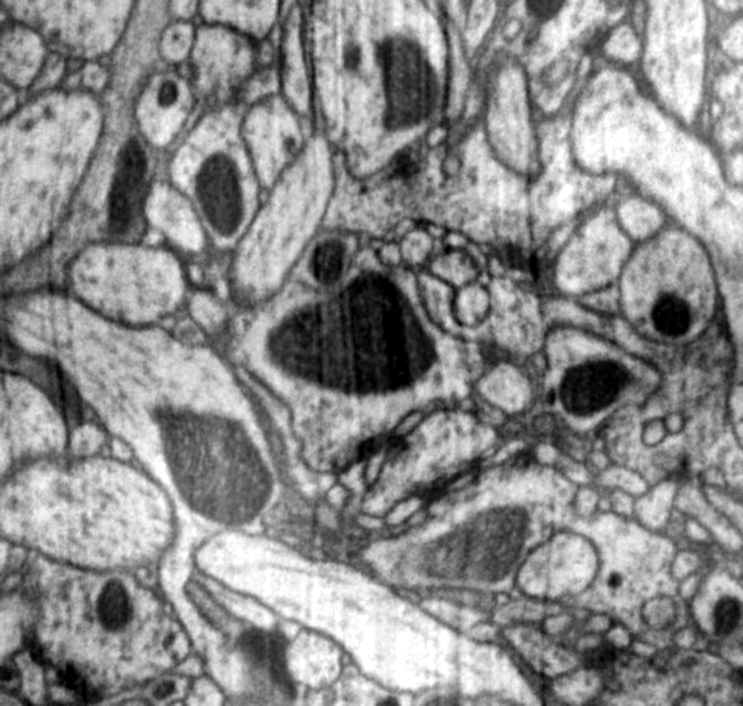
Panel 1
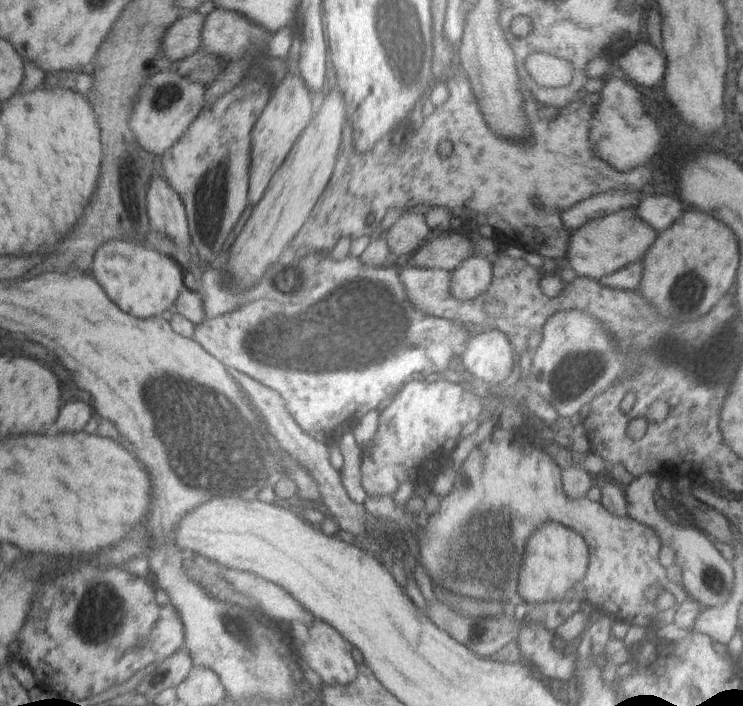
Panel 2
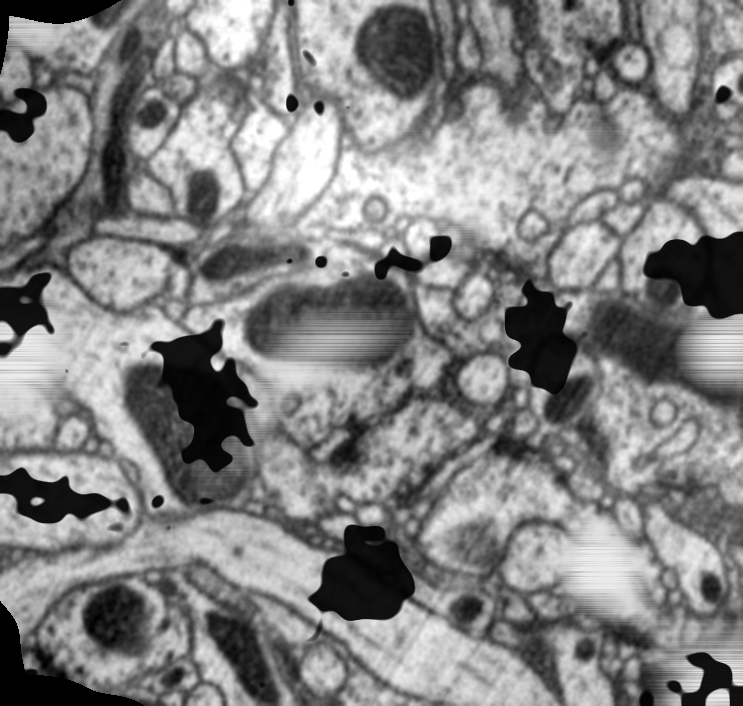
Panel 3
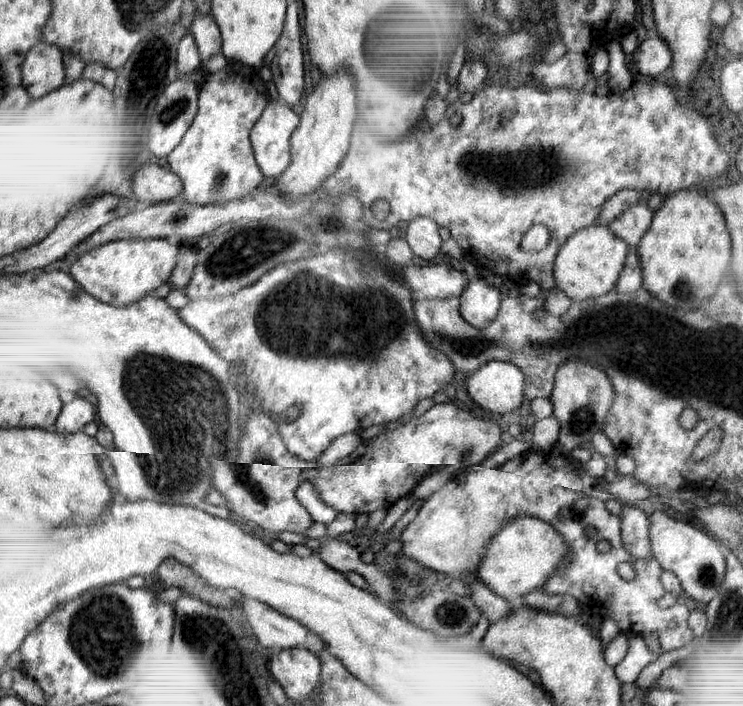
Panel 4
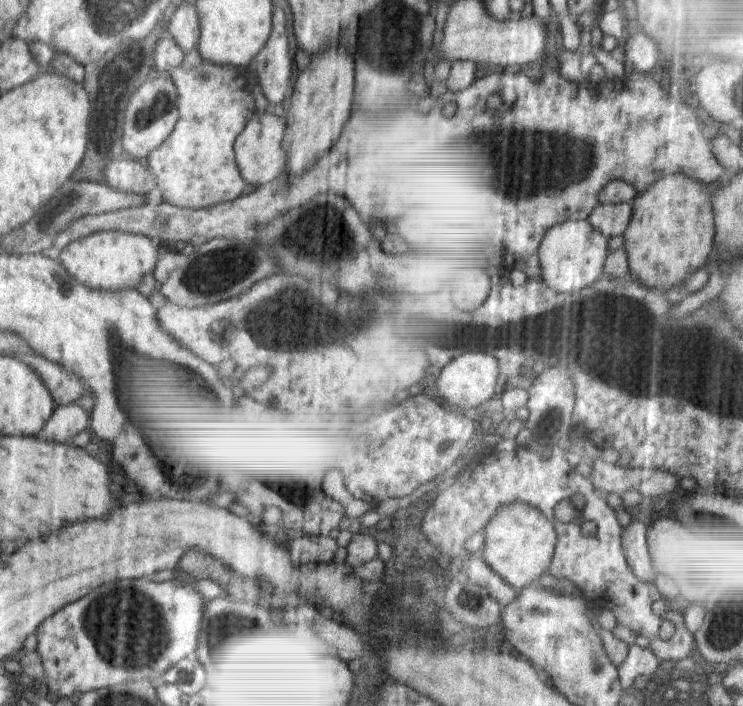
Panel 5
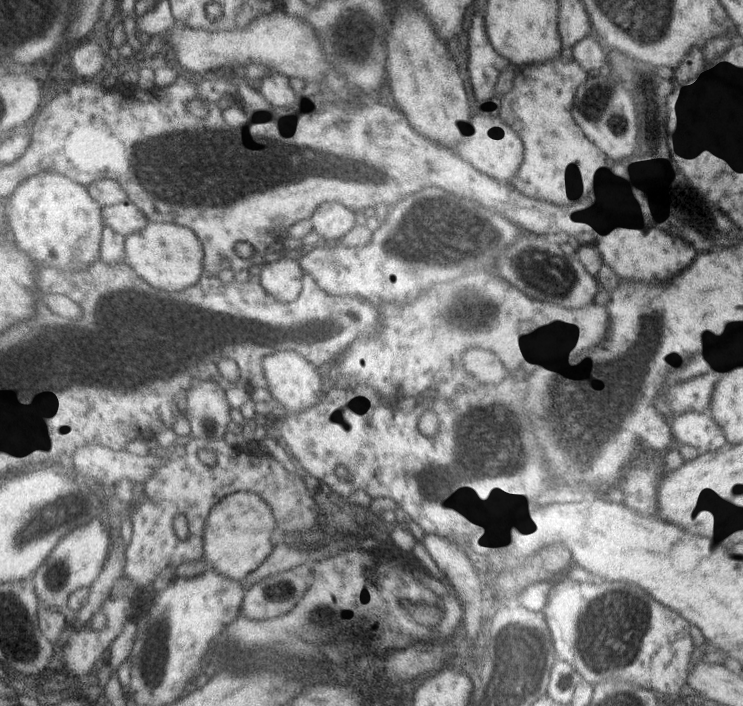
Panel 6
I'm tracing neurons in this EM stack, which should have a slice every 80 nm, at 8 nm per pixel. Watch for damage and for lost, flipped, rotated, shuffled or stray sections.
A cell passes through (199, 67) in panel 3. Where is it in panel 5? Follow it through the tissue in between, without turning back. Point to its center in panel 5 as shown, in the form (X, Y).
(183, 29)

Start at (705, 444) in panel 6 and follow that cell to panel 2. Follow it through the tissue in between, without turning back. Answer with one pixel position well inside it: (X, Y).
(73, 417)

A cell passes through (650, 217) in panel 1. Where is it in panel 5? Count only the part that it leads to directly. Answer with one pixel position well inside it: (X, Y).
(610, 220)

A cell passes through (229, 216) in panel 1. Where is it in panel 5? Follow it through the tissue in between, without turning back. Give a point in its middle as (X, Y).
(195, 168)

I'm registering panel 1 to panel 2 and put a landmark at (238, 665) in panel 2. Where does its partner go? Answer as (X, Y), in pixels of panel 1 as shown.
(236, 687)

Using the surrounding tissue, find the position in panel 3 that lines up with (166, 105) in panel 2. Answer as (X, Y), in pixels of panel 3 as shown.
(153, 120)

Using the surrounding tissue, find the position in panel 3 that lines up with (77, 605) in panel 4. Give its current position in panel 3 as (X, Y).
(94, 595)

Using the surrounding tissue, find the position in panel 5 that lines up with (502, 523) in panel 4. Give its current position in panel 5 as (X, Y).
(507, 518)

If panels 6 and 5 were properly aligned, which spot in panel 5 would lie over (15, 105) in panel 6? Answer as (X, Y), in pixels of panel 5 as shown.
(718, 96)

